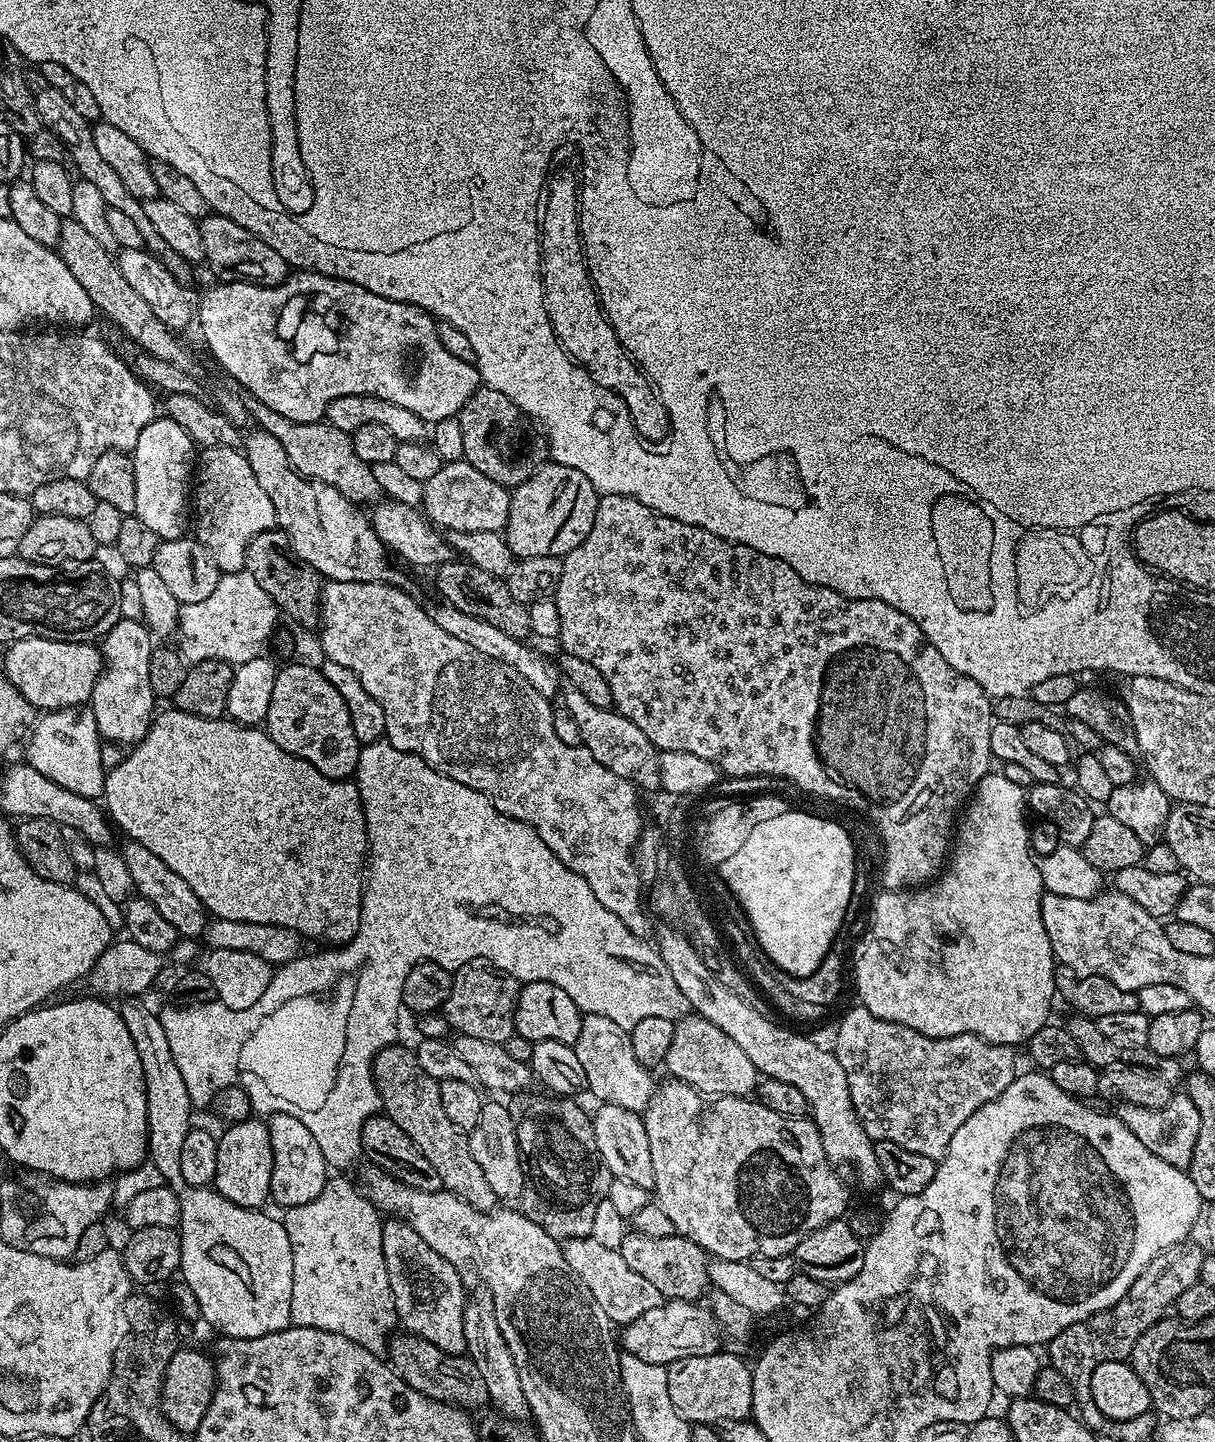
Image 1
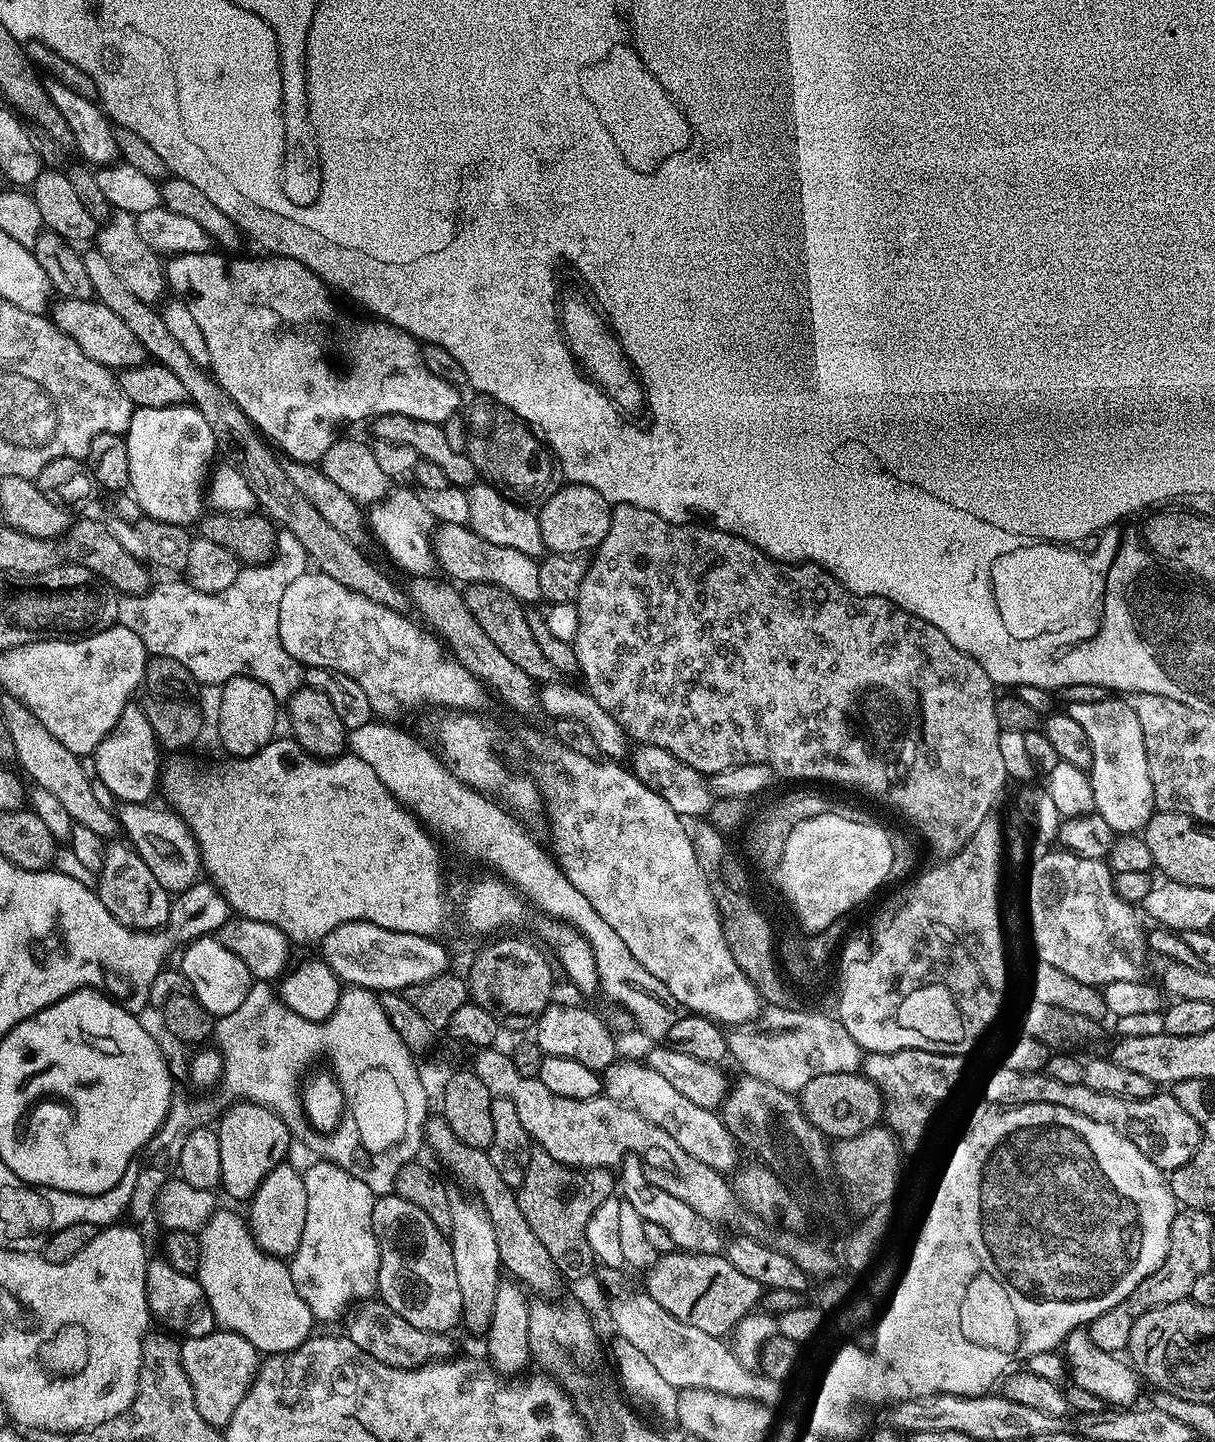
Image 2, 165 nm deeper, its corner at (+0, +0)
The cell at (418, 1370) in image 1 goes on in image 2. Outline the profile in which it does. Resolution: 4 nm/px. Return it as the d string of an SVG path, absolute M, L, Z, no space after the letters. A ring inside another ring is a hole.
M365 1298L347 1313L348 1329L346 1335L354 1346L366 1350L378 1362L391 1368L421 1368L423 1364L434 1364L451 1360L457 1355L456 1344L451 1335L443 1332L427 1332L418 1330L402 1318L402 1314L394 1314L390 1306L386 1306L379 1298Z

